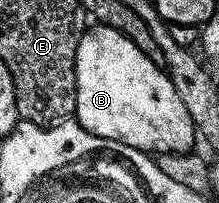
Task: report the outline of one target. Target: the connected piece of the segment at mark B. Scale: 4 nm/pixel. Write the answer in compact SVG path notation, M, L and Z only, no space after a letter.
M92 25L86 31L77 48L75 61L77 76L77 104L73 118L89 133L106 139L108 143L129 144L138 150L145 150L155 156L160 154L185 154L192 149L197 139L197 131L189 112L185 112L185 104L181 104L181 96L177 96L177 88L173 88L171 78L160 63L154 62L133 40L121 36L108 26Z

